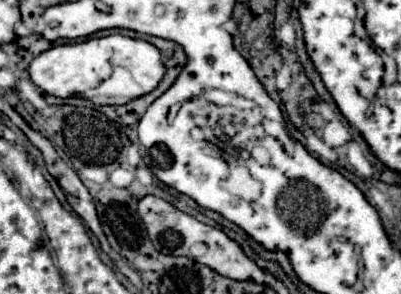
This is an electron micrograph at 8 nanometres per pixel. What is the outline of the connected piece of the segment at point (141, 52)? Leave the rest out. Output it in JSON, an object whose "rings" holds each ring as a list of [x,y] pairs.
{"rings":[[[109,35],[101,39],[89,39],[85,43],[71,43],[71,45],[59,45],[51,47],[49,51],[43,51],[31,61],[31,81],[41,87],[45,93],[67,99],[67,97],[85,97],[93,101],[95,105],[117,105],[125,103],[133,97],[103,97],[103,95],[87,95],[91,89],[97,89],[105,79],[113,73],[113,63],[119,67],[129,69],[137,85],[141,87],[141,95],[151,93],[159,81],[165,75],[165,67],[161,63],[161,53],[157,47],[143,39],[131,39],[123,35]]]}

